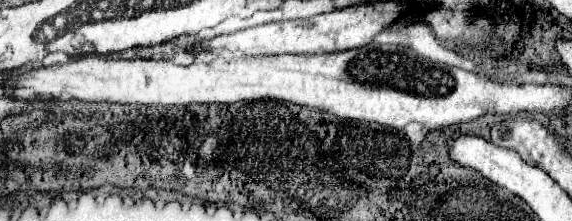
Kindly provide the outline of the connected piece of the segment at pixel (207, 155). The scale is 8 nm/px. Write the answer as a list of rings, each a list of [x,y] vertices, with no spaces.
[[[211,134],[211,136],[207,136],[207,138],[203,140],[201,150],[199,150],[199,156],[201,156],[205,162],[209,162],[209,160],[213,158],[213,154],[215,154],[215,148],[217,148],[217,136]]]

